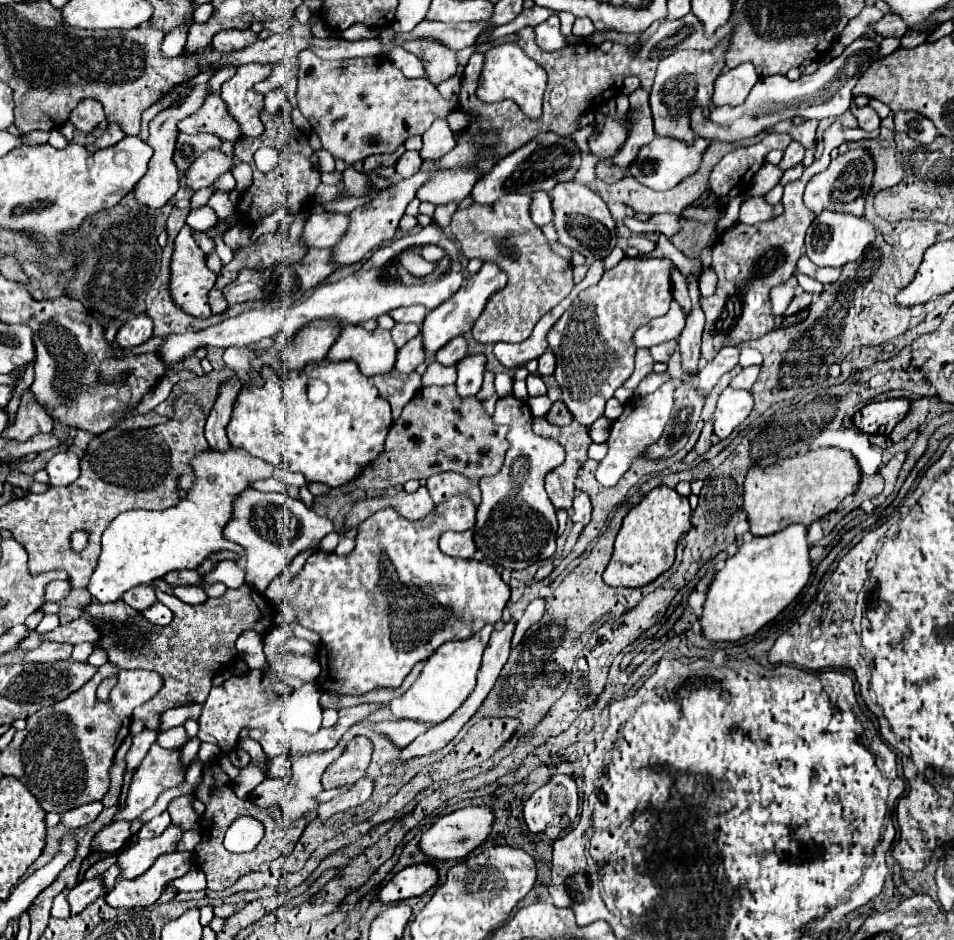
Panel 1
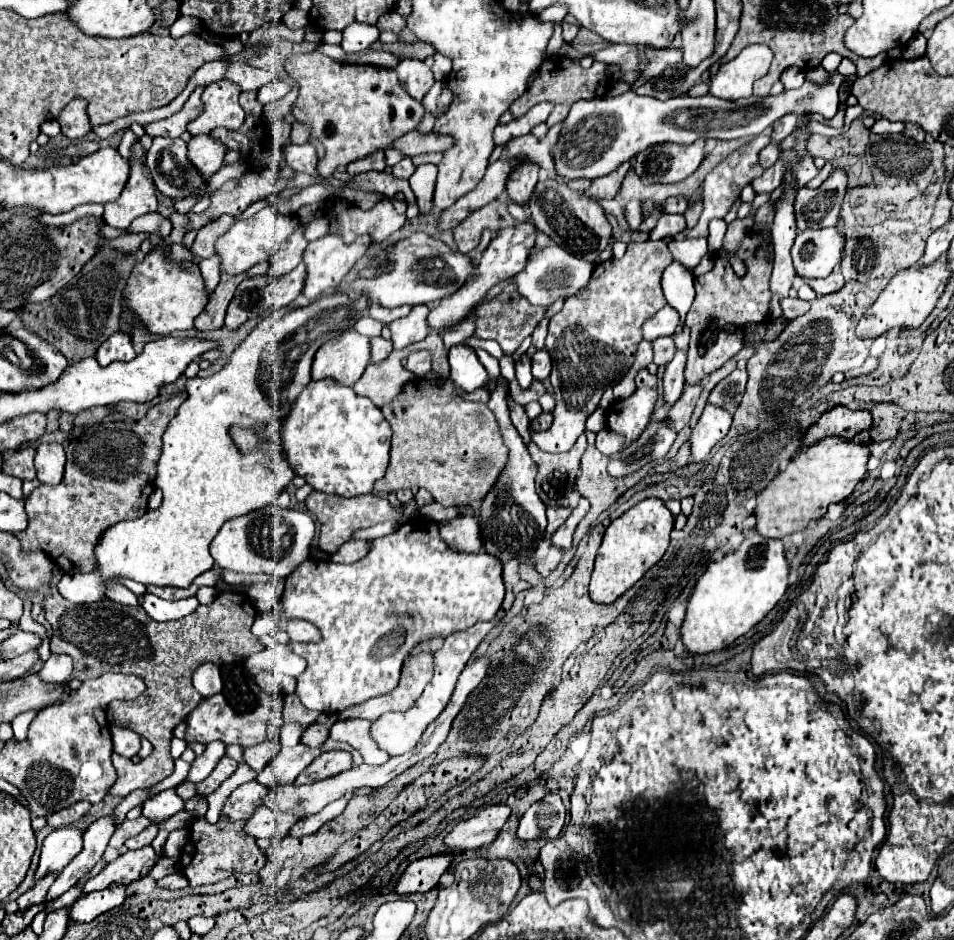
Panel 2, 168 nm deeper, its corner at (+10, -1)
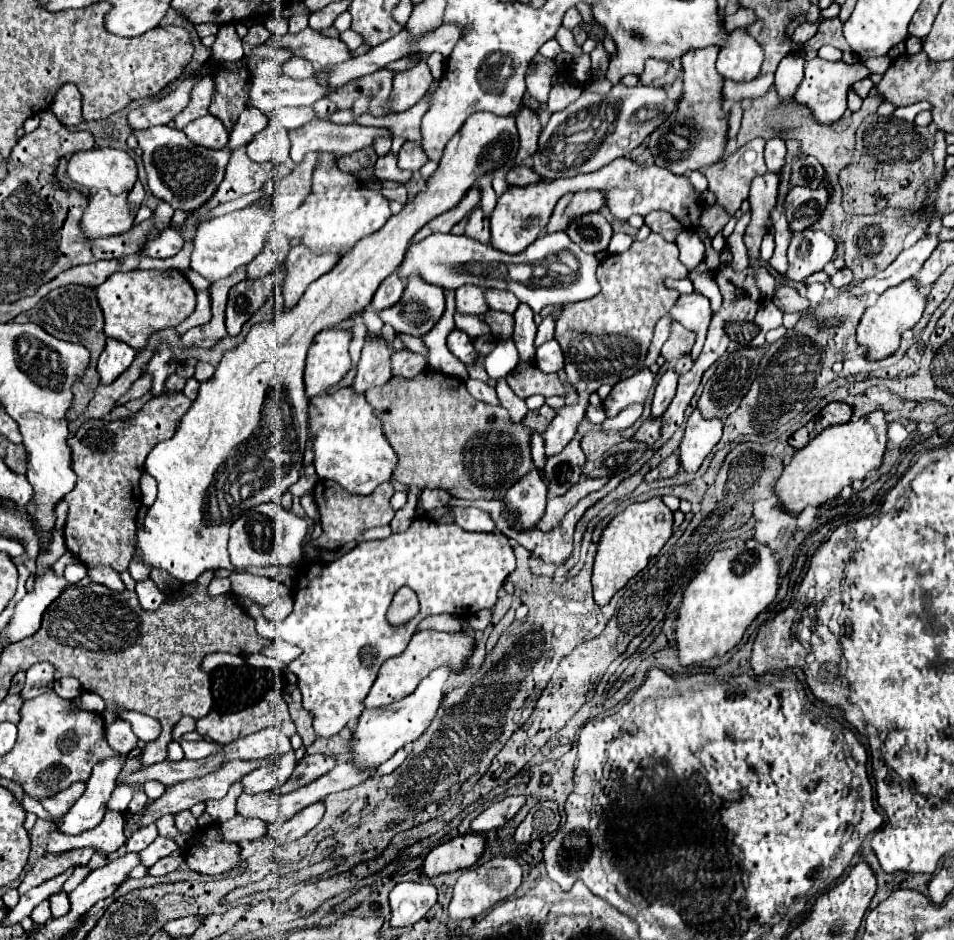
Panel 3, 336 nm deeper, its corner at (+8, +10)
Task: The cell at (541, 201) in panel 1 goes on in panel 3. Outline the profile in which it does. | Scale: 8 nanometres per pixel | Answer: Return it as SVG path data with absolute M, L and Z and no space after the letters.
M522 107L516 113L516 125L518 125L518 135L520 135L520 147L518 147L514 163L520 165L538 151L538 137L540 137L542 125L540 125L536 113L526 107Z

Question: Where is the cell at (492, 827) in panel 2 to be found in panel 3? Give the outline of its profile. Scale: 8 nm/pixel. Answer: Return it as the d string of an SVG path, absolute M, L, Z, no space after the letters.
M516 795L516 797L504 797L492 803L470 823L470 829L474 833L488 833L492 829L500 829L508 819L512 819L518 813L524 801L526 801L524 795Z

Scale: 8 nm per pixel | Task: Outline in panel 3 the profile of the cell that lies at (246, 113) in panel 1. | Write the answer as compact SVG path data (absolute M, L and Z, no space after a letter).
M202 77L202 79L194 85L194 89L192 89L192 93L190 93L190 105L174 119L176 127L178 127L178 129L184 129L184 127L186 127L190 121L194 121L196 117L206 115L210 103L212 103L212 99L214 99L214 93L216 93L216 83L214 83L214 79L212 79L212 77Z

